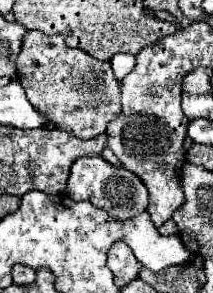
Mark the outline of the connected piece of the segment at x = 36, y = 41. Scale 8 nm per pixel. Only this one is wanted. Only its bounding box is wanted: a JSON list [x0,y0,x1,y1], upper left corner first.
[16,30,120,140]

